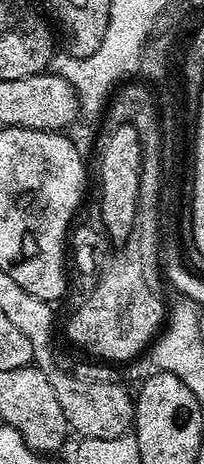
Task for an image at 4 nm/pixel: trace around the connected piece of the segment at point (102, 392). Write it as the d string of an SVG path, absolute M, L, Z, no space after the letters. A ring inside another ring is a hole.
M72 372L49 373L51 387L55 387L55 399L63 407L70 430L78 433L78 438L94 437L95 439L115 439L124 437L135 425L135 397L120 380L88 381L73 376Z

